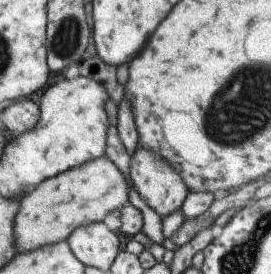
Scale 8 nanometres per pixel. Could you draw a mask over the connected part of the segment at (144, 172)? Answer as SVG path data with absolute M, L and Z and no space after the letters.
M140 145L133 150L130 157L130 176L135 190L146 196L146 203L155 210L161 218L165 218L174 210L178 210L189 190L180 176L180 173L159 154L151 153L150 149Z

